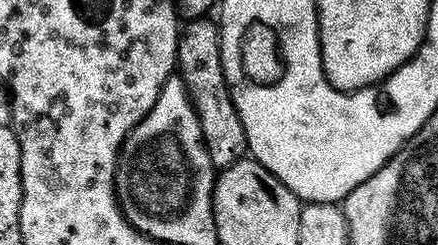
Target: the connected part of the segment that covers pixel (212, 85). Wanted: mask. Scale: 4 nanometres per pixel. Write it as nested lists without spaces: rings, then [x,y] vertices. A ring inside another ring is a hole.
[[[212,17],[188,19],[180,28],[180,40],[176,50],[178,78],[188,90],[194,113],[198,117],[198,125],[202,125],[202,137],[206,145],[206,153],[210,153],[213,168],[223,169],[234,165],[249,154],[246,141],[246,129],[242,129],[242,117],[238,117],[238,109],[232,100],[232,94],[226,81],[226,73],[222,69],[222,49],[220,48],[220,28],[217,20]]]

